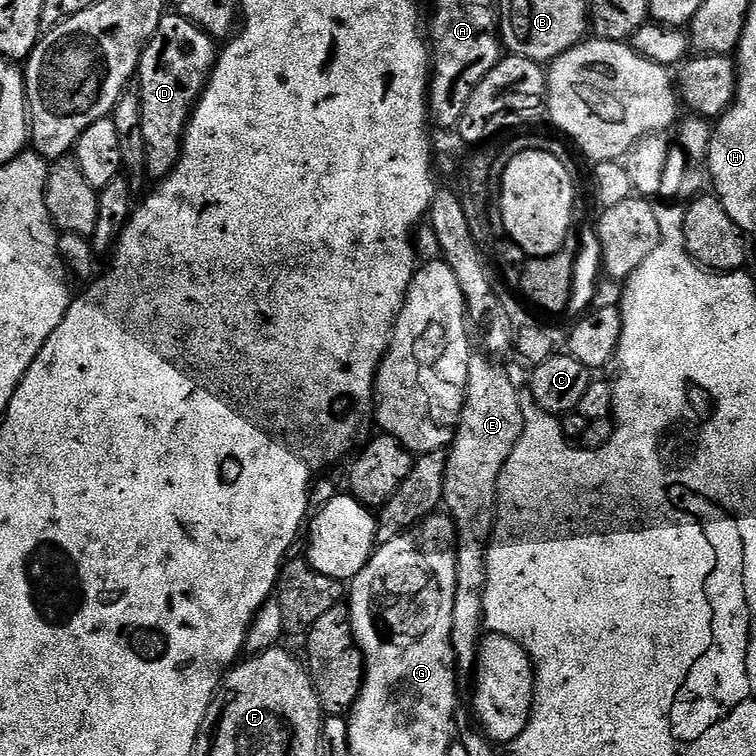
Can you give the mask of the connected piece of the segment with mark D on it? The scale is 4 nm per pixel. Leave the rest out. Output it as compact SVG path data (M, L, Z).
M166 14L160 20L155 34L148 39L144 51L140 54L138 84L140 80L140 136L144 139L144 156L148 159L148 172L155 178L167 177L180 157L180 146L184 129L188 127L188 118L212 74L212 66L218 55L213 37L193 21L179 14Z

